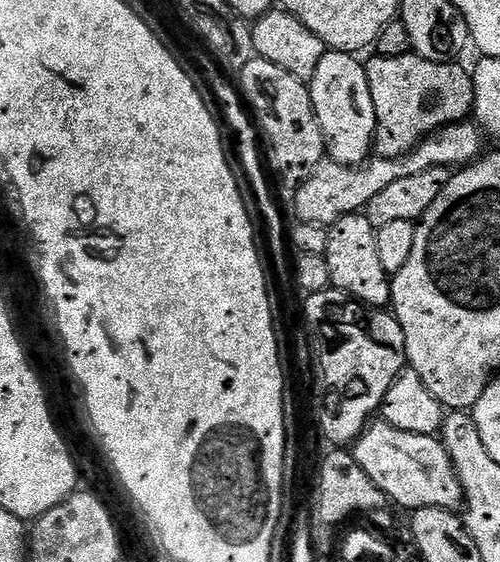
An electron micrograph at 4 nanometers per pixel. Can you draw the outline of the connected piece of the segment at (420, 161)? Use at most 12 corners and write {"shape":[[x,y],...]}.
{"shape":[[477,124],[431,133],[391,161],[324,159],[293,190],[304,224],[363,212],[396,179],[465,167],[484,153]]}

